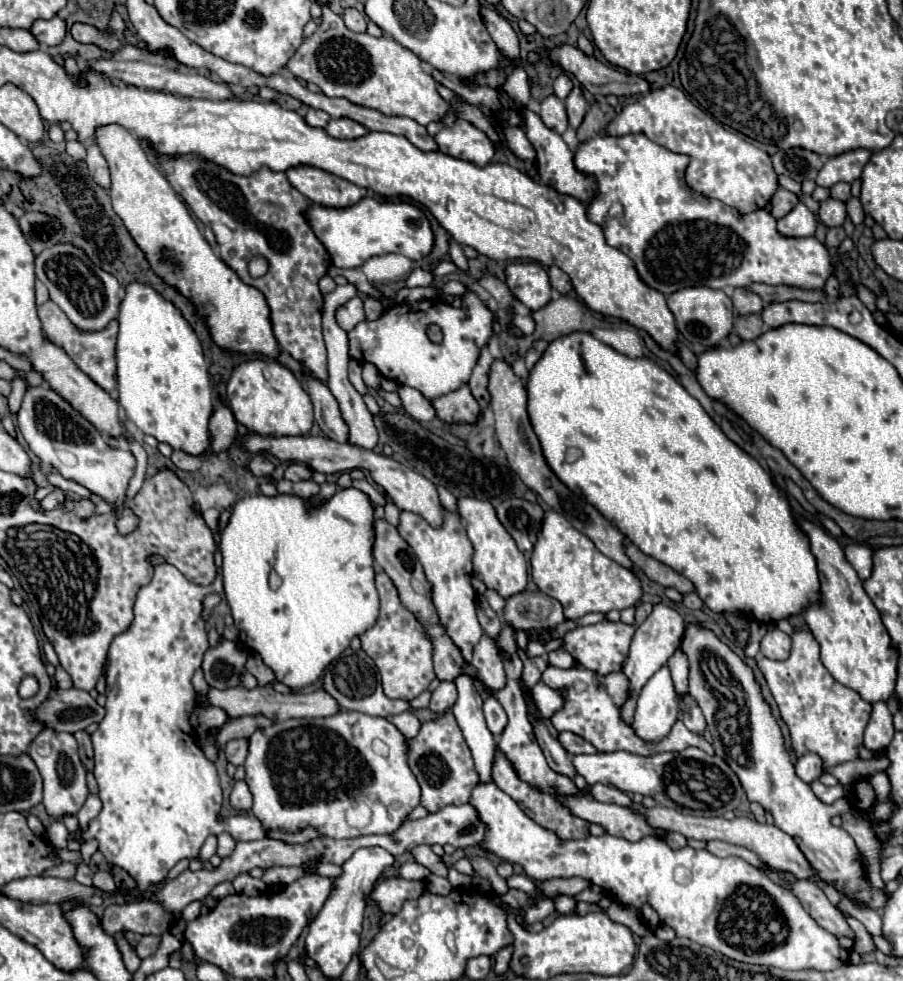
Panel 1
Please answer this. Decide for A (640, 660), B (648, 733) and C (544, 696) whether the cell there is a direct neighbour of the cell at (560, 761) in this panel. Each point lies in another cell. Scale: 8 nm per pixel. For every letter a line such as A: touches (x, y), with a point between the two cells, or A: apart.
A: apart
B: apart
C: touches (536, 708)

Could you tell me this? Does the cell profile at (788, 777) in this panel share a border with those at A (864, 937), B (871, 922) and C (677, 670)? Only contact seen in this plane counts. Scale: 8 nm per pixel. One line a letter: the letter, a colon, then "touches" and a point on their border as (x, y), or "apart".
A: apart
B: touches (873, 909)
C: touches (688, 667)

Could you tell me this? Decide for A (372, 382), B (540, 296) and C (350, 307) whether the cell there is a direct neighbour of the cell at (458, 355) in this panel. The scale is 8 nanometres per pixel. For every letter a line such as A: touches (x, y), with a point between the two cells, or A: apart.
A: touches (375, 367)
B: apart
C: touches (356, 325)

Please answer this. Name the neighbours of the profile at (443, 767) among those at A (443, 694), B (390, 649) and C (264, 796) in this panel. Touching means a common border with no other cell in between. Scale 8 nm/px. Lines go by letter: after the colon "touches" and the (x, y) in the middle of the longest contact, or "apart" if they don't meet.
A: touches (442, 713)
B: apart
C: touches (412, 771)

